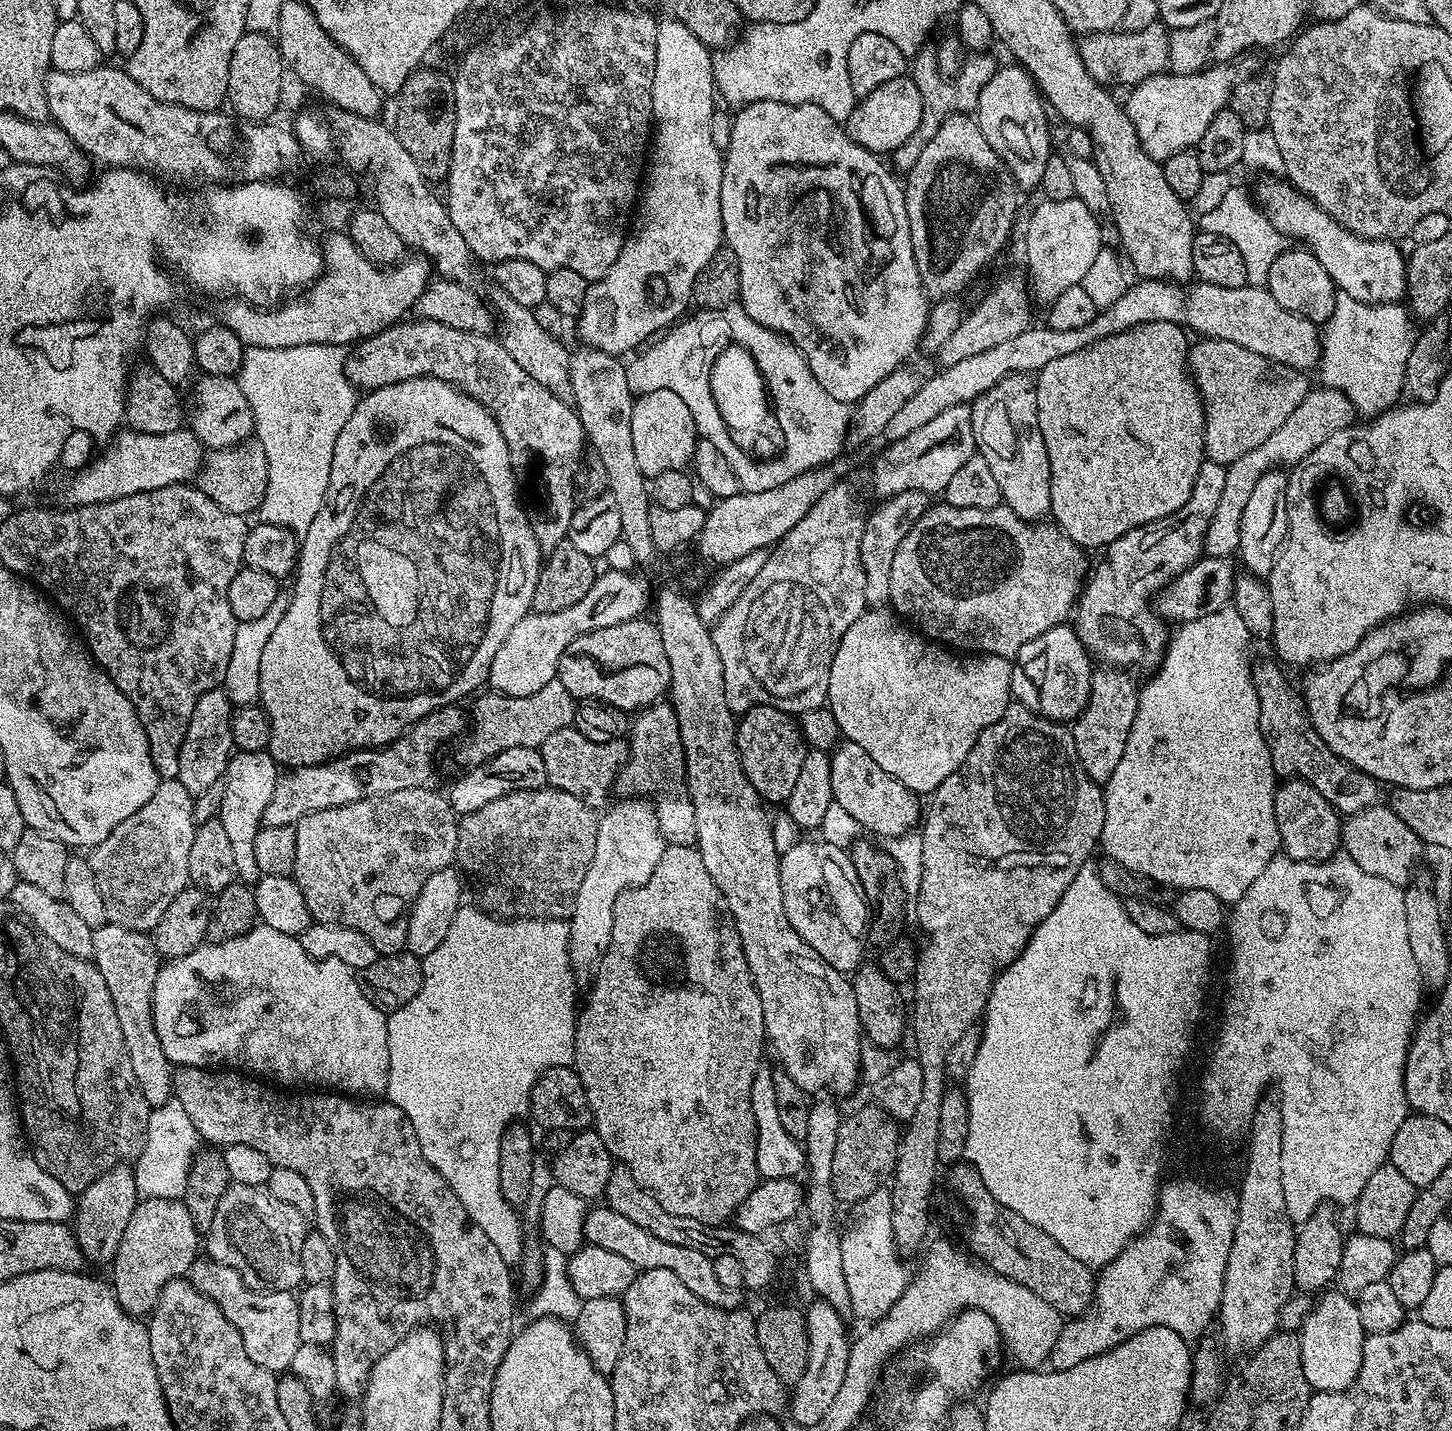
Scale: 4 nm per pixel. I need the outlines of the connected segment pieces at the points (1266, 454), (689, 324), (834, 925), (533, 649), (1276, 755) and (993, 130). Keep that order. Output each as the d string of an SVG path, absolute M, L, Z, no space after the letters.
M1325 386L1313 387L1298 402L1298 407L1262 446L1242 454L1234 463L1226 467L1226 487L1222 490L1222 498L1218 498L1218 510L1214 510L1214 518L1204 535L1204 552L1209 556L1232 556L1240 546L1240 519L1242 510L1246 510L1246 502L1258 483L1258 478L1272 468L1283 469L1285 466L1296 464L1306 454L1310 454L1330 434L1334 434L1340 428L1347 428L1353 423L1354 407L1346 394L1334 388Z
M707 310L693 311L691 315L681 319L679 323L663 335L662 339L664 341L661 344L656 344L657 342L649 343L639 353L641 356L633 364L629 363L627 365L626 382L631 386L633 393L641 396L650 394L654 390L662 390L663 388L674 390L674 394L678 394L678 398L682 398L682 402L686 402L686 406L690 406L690 414L694 414L697 433L712 434L708 432L714 432L715 446L718 450L722 450L722 454L726 454L726 460L730 462L730 466L734 466L734 474L740 480L741 489L755 489L758 492L762 490L774 490L776 484L790 482L790 478L798 478L798 474L802 474L806 470L818 468L821 464L835 461L839 457L836 455L839 454L840 447L845 447L848 426L852 423L852 412L849 405L838 402L838 398L834 398L833 396L829 400L824 398L824 404L822 404L820 402L822 400L820 392L814 394L816 396L814 400L810 400L810 402L804 400L804 394L800 394L800 388L794 388L794 386L786 384L788 380L792 380L794 376L798 376L798 374L790 374L790 372L796 372L794 370L794 362L781 362L779 364L764 363L764 370L768 374L772 388L775 388L776 403L779 405L781 423L784 424L785 436L787 436L787 452L785 452L785 457L780 459L780 461L770 461L770 466L764 468L757 460L755 462L748 462L744 458L746 451L739 447L732 447L733 441L731 441L731 437L728 437L727 432L724 430L723 420L720 420L720 416L716 416L716 400L713 399L712 384L708 384L708 364L712 364L712 356L716 356L716 352L720 352L720 344L730 344L730 342L726 342L726 338L728 338L726 332L728 332L728 324L726 324L724 318L712 316Z
M815 839L783 849L780 858L782 906L786 906L790 926L798 930L819 959L834 970L852 974L865 959L870 915L868 903L864 901L864 891L858 882L851 855L843 848L825 844L823 839Z
M601 571L594 586L590 586L590 591L580 601L574 602L574 606L554 610L554 614L529 611L522 622L510 630L510 638L506 638L506 642L502 642L502 650L494 654L487 687L501 696L538 694L542 686L557 679L562 654L574 638L582 638L582 634L590 634L606 626L618 626L618 622L639 620L647 613L644 612L647 608L649 611L650 592L648 596L648 584L642 577L632 572Z
M1275 659L1256 660L1252 666L1252 681L1258 694L1258 718L1262 738L1272 755L1272 765L1277 777L1305 780L1330 806L1341 814L1351 814L1358 810L1366 810L1371 804L1381 799L1381 785L1372 776L1366 776L1347 764L1314 730L1310 722L1308 708L1304 704L1303 695L1288 681L1288 676Z
M1000 66L990 82L982 87L974 111L976 125L982 130L986 142L1002 158L1010 170L1017 189L1039 189L1046 162L1054 155L1052 132L1048 129L1049 109L1040 95L1036 81L1020 66Z

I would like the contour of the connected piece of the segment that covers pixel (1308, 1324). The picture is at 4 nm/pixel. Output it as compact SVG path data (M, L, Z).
M1339 1290L1325 1291L1319 1299L1313 1303L1312 1311L1299 1330L1305 1379L1317 1392L1345 1392L1358 1378L1362 1366L1362 1346L1366 1335L1362 1318L1358 1318L1355 1299Z

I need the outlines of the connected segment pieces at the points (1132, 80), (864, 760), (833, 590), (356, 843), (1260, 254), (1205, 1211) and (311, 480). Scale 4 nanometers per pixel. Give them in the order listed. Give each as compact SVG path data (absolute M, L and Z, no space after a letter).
M1157 22L1137 32L1113 30L1111 32L1089 32L1078 40L1080 57L1086 70L1100 84L1128 84L1135 86L1151 76L1161 75L1169 67L1168 37L1169 29Z
M841 739L830 752L830 786L832 787L832 798L835 804L842 806L850 818L864 831L864 828L873 837L888 836L895 838L913 831L917 827L918 817L922 808L916 805L917 793L911 792L902 782L898 782L858 742L850 742Z
M838 482L830 490L826 490L824 497L818 502L814 502L810 514L806 514L806 518L802 518L802 522L798 522L798 526L794 526L794 530L790 530L790 534L786 534L780 543L768 552L766 566L762 566L762 570L758 570L758 574L754 574L750 586L746 586L746 590L742 590L738 602L729 606L711 629L714 646L718 646L718 658L722 658L722 674L726 678L726 702L733 714L746 713L759 704L774 706L789 714L801 714L815 708L825 707L830 686L830 666L834 662L838 642L842 642L842 634L846 634L846 630L850 630L850 626L854 626L856 619L866 611L864 602L866 574L862 574L862 558L860 557L866 512L865 509L860 509L860 500L852 493L851 486L844 483Z
M431 787L411 788L410 790L394 790L394 794L382 794L381 796L367 796L358 802L343 804L330 810L318 810L307 812L294 826L296 829L296 851L294 855L294 870L291 877L296 881L298 890L302 890L302 898L306 898L306 910L310 910L313 921L317 924L337 924L348 926L366 934L374 950L380 956L389 956L405 951L406 926L408 925L408 913L412 910L412 903L418 898L422 886L426 886L426 878L430 874L438 874L438 870L449 867L456 859L456 847L458 846L458 816L452 811L448 797L443 791L432 792Z
M1239 186L1230 188L1214 210L1199 213L1198 220L1199 223L1200 221L1204 223L1201 225L1207 226L1222 238L1230 238L1230 242L1238 246L1242 254L1242 263L1246 266L1246 278L1253 286L1267 285L1270 266L1274 264L1274 258L1278 258L1278 254L1288 251L1290 247L1288 237L1280 233L1278 226L1274 226L1274 222L1270 222L1264 209L1259 207L1250 195L1249 189L1247 192Z
M1196 1178L1165 1179L1158 1193L1156 1214L1152 1223L1121 1250L1113 1260L1099 1269L1096 1276L1096 1294L1093 1304L1081 1316L1063 1321L1054 1348L1047 1363L1051 1371L1070 1370L1086 1358L1101 1356L1118 1347L1134 1334L1154 1326L1166 1326L1182 1339L1195 1342L1217 1319L1219 1302L1222 1301L1223 1279L1226 1275L1230 1246L1234 1241L1237 1211L1237 1193L1223 1192L1220 1188L1207 1188Z
M302 343L301 346L294 347L247 347L243 354L242 366L237 372L236 379L242 389L242 394L246 397L246 402L250 405L252 417L254 418L253 433L255 439L260 444L266 446L294 446L294 460L304 460L304 518L314 512L314 508L321 508L324 505L326 490L329 488L330 463L333 462L334 445L338 440L338 435L350 420L350 415L356 409L359 400L358 390L350 382L345 372L345 362L347 360L347 347L332 343Z

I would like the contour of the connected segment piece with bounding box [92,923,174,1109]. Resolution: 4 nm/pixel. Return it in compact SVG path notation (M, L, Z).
M106 923L101 928L93 928L92 941L92 960L102 978L106 978L106 990L110 990L114 1014L118 1014L118 1026L122 1026L124 1048L128 1052L130 1066L134 1066L138 1090L142 1090L142 1098L146 1098L149 1109L160 1107L174 1096L174 1065L168 1061L162 1044L158 1042L152 1017L154 982L160 973L162 958L156 952L156 944L149 933L130 930L126 926Z

